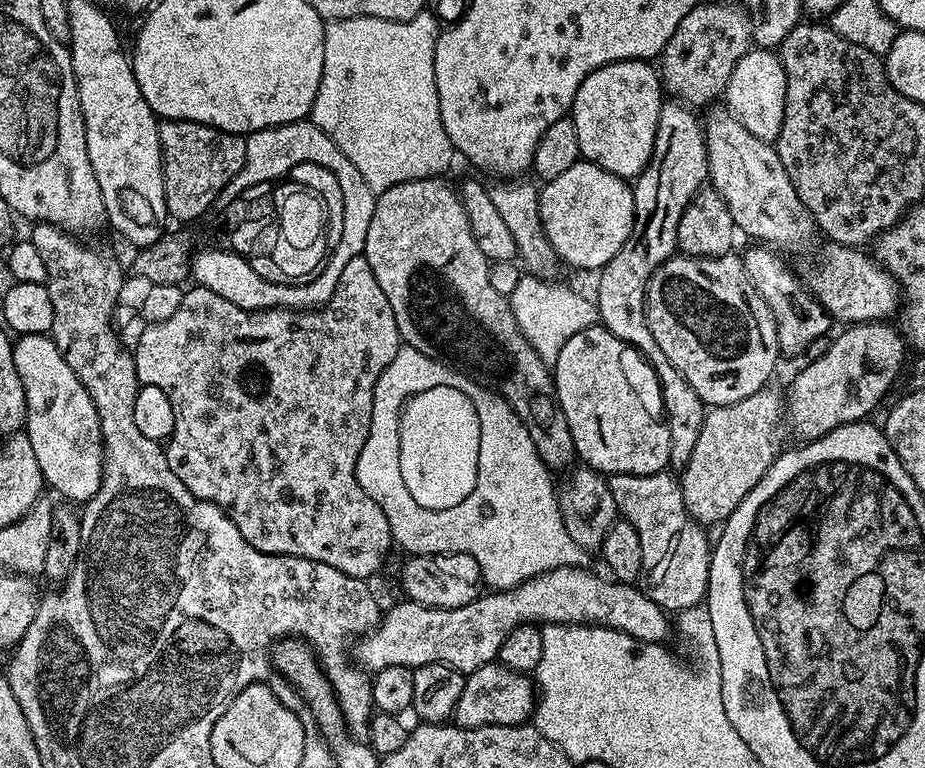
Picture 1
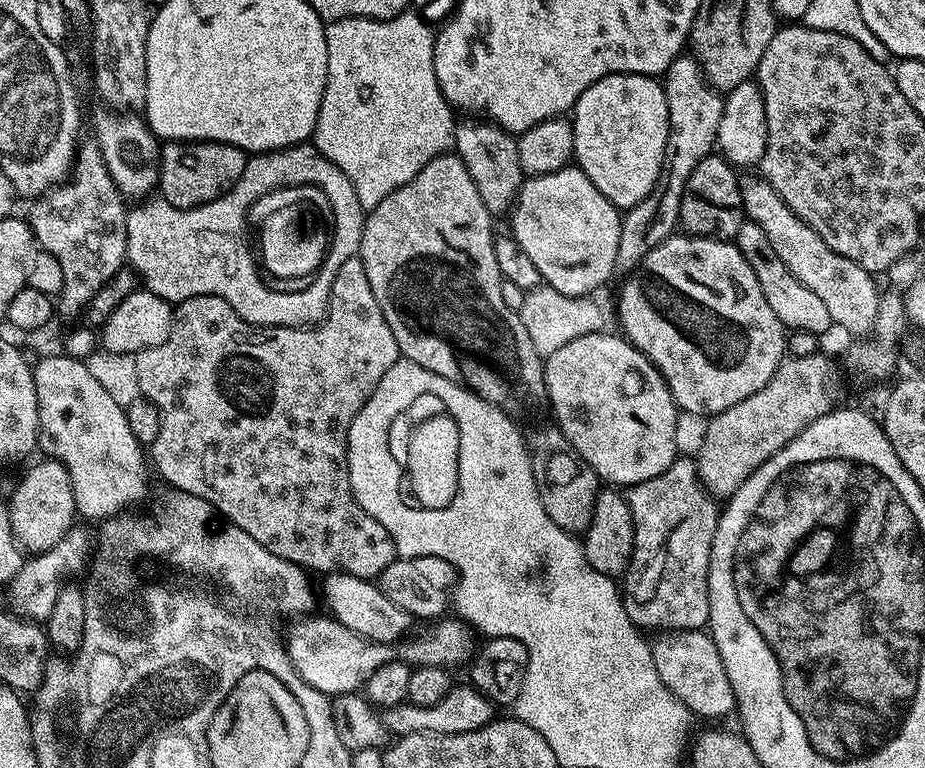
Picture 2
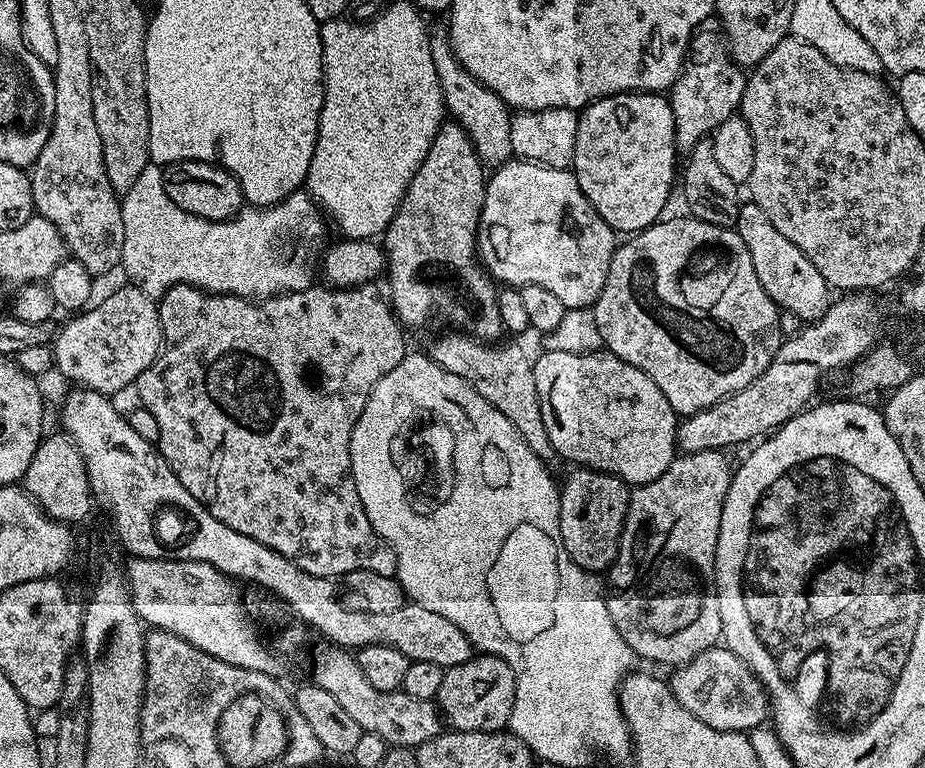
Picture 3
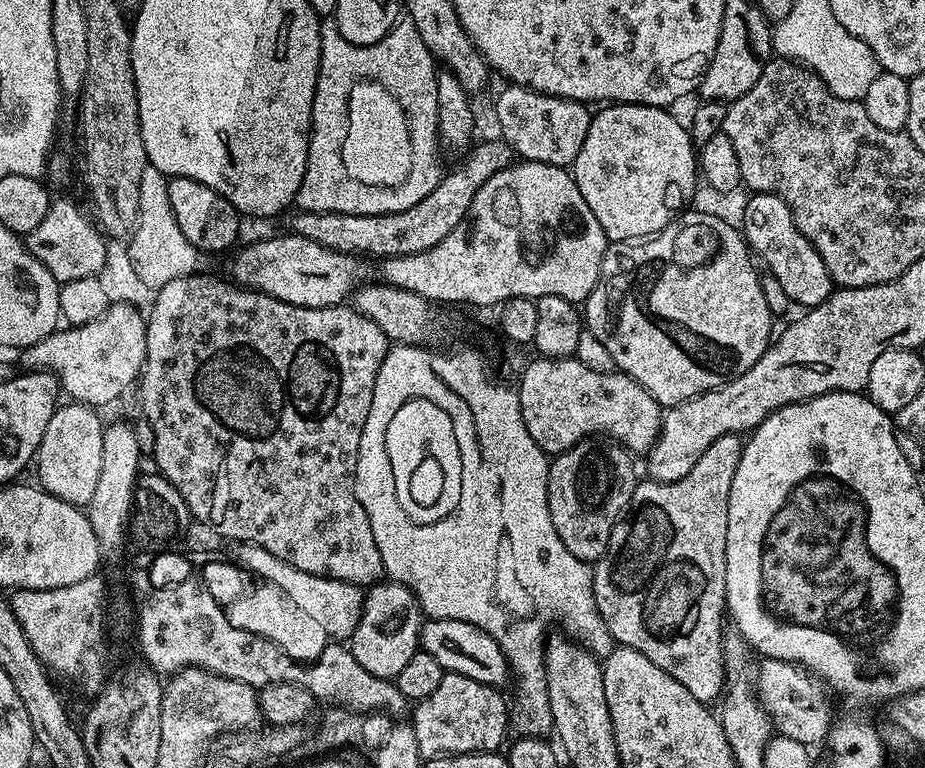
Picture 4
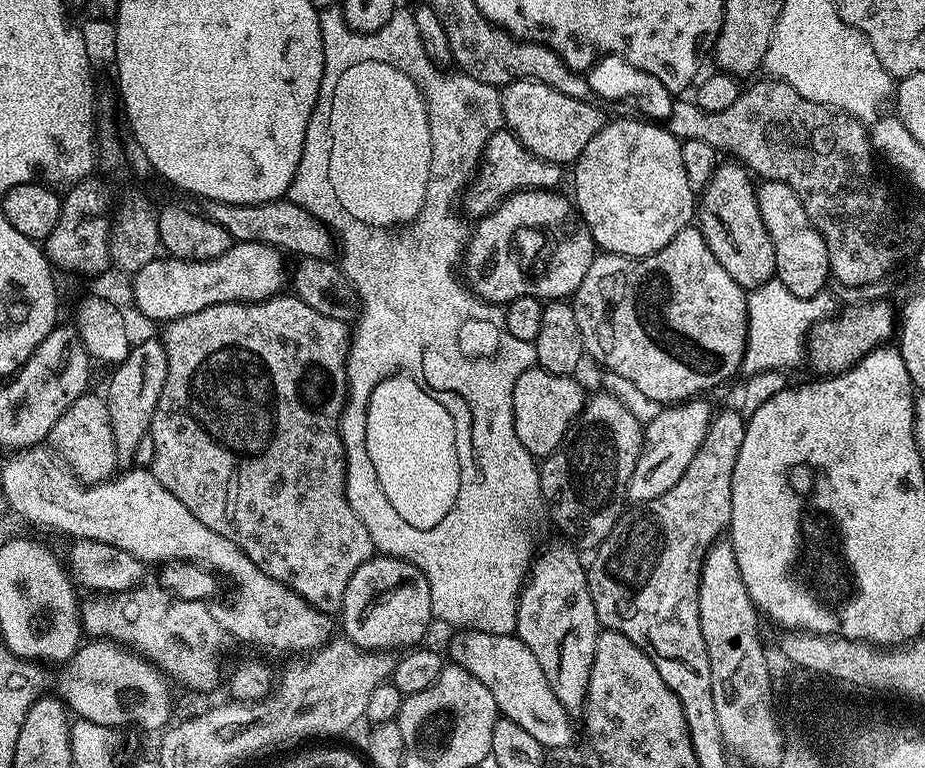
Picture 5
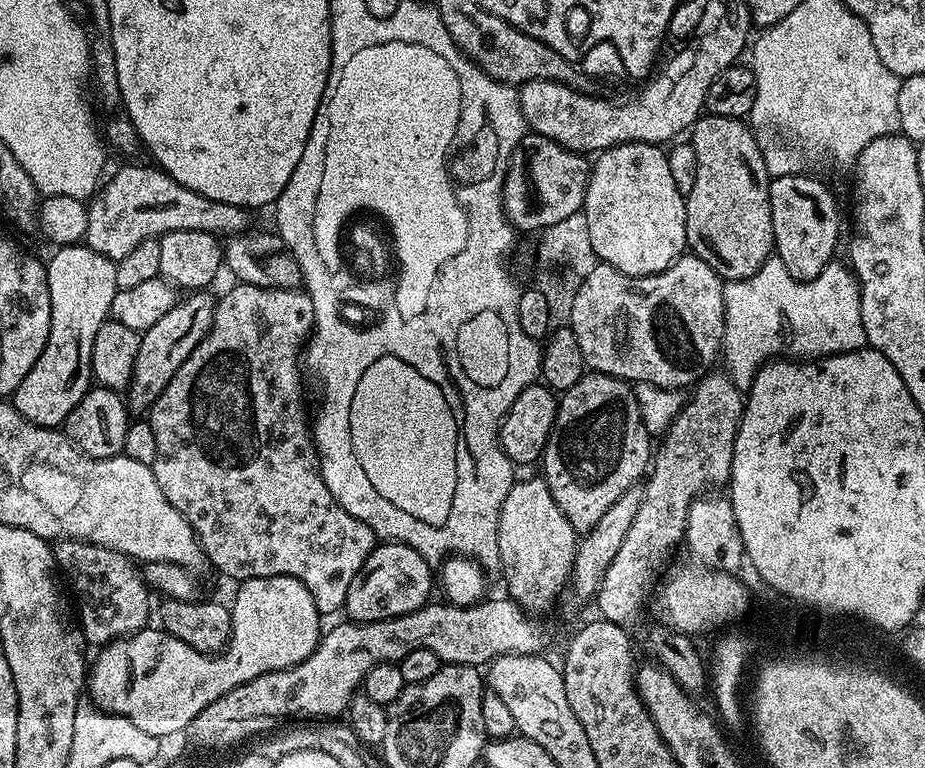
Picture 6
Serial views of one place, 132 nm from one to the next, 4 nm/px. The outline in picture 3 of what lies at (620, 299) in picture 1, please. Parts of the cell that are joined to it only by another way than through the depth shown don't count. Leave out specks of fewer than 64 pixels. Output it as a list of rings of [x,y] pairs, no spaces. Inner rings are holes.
[[[712,23],[693,32],[680,77],[670,89],[676,146],[684,154],[691,152],[698,142],[709,139],[716,128],[722,126],[722,122],[737,115],[744,93],[745,69],[733,60],[728,37],[724,35],[721,25]]]

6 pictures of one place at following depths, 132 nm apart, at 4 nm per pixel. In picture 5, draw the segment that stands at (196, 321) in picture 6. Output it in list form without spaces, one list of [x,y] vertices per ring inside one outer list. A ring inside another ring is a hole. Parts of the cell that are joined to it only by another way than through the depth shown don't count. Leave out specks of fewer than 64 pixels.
[[[153,338],[141,345],[134,345],[124,361],[111,369],[112,381],[108,384],[106,399],[110,410],[110,426],[114,430],[116,462],[120,466],[132,464],[134,450],[141,438],[152,431],[154,410],[158,410],[158,398],[162,398],[162,386],[166,386],[168,358],[163,343]]]

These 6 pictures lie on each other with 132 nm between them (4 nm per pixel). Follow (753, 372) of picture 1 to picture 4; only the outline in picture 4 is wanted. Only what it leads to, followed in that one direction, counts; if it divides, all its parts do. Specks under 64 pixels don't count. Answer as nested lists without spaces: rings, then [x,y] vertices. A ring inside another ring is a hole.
[[[685,210],[676,217],[675,220],[670,221],[668,225],[663,228],[660,232],[657,232],[655,236],[647,237],[639,242],[612,242],[609,243],[608,249],[604,251],[604,261],[602,262],[602,270],[600,271],[600,281],[594,286],[594,290],[588,295],[587,300],[583,301],[582,304],[582,320],[586,325],[587,331],[594,334],[594,338],[598,338],[598,342],[602,342],[602,346],[606,346],[606,350],[610,350],[610,358],[614,358],[616,368],[627,374],[630,378],[634,378],[638,383],[641,384],[646,391],[649,392],[653,398],[656,399],[662,406],[671,406],[674,404],[681,404],[686,402],[690,398],[694,398],[698,394],[703,392],[709,392],[714,390],[718,386],[722,386],[726,382],[730,382],[734,378],[738,378],[742,374],[746,374],[746,370],[750,370],[750,366],[754,366],[754,362],[758,362],[758,358],[762,358],[762,354],[766,349],[770,347],[770,341],[773,339],[774,331],[772,332],[772,323],[774,323],[774,317],[770,306],[766,302],[766,294],[762,290],[760,285],[761,273],[756,272],[757,265],[754,263],[753,253],[750,251],[739,227],[736,228],[732,224],[727,224],[720,216],[715,216],[712,212],[692,212],[693,210]]]

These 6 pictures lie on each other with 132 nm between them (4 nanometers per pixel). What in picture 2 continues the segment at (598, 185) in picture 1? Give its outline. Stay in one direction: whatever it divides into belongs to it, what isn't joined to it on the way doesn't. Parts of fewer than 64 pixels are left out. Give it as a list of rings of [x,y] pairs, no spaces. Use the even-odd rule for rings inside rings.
[[[569,166],[551,172],[550,174],[542,174],[541,176],[528,176],[520,185],[519,191],[514,197],[514,207],[511,209],[512,229],[510,235],[516,241],[517,246],[524,251],[526,258],[530,258],[530,262],[534,262],[534,266],[538,266],[540,271],[540,279],[545,285],[554,290],[558,290],[567,296],[587,296],[595,293],[595,288],[600,288],[612,276],[612,271],[618,268],[618,246],[620,245],[620,221],[622,219],[621,209],[614,207],[606,198],[606,194],[602,194],[602,190],[598,190],[598,186],[594,186],[594,182],[590,182],[590,178],[586,178],[586,174],[580,168]]]

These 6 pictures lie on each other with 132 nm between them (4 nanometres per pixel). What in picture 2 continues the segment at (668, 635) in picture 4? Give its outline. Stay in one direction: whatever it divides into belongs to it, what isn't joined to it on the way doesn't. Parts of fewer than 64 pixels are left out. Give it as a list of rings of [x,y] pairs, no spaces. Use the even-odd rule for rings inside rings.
[[[681,455],[658,478],[631,485],[627,489],[626,499],[634,522],[632,560],[622,577],[622,599],[626,614],[641,630],[660,628],[659,630],[669,632],[695,632],[703,629],[710,614],[708,593],[703,587],[692,587],[695,586],[696,580],[704,582],[708,579],[708,549],[714,538],[718,504],[700,483],[695,459],[691,455]],[[691,536],[692,540],[688,540]],[[691,560],[692,565],[688,569],[679,568],[679,564],[688,564]]]

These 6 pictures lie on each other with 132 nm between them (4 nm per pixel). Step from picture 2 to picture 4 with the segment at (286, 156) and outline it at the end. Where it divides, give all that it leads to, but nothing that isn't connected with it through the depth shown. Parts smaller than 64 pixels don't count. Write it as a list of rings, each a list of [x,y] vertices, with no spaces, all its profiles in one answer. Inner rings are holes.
[[[152,164],[142,170],[142,186],[138,186],[138,218],[136,228],[127,241],[130,260],[134,271],[146,282],[150,289],[166,286],[174,278],[191,276],[199,273],[202,253],[178,230],[178,222],[174,218],[174,210],[168,197],[169,177],[162,175]]]

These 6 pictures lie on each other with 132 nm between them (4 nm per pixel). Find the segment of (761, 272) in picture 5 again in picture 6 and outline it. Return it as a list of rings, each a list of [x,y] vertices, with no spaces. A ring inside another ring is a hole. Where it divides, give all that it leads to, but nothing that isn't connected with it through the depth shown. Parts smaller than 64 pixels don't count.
[[[711,114],[701,115],[700,119],[692,125],[690,129],[690,143],[694,150],[694,158],[698,158],[698,174],[694,174],[694,190],[686,193],[684,202],[686,206],[687,247],[690,249],[691,255],[706,261],[725,281],[750,278],[754,274],[758,274],[761,266],[774,254],[774,226],[770,218],[770,190],[768,189],[770,177],[766,170],[764,151],[762,151],[760,143],[756,140],[756,133],[752,131],[751,127],[743,119],[735,120],[734,118],[713,116]]]

